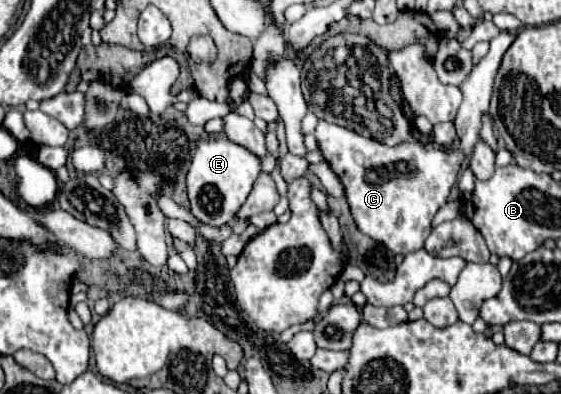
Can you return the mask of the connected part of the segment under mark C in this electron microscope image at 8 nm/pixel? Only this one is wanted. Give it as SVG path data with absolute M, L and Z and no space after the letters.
M502 31L498 37L494 37L486 57L472 69L472 73L466 77L466 83L460 85L464 99L454 119L458 141L452 145L452 149L424 147L420 141L404 141L400 145L388 147L346 127L328 121L318 123L314 137L318 139L318 147L324 159L330 163L332 171L344 185L346 201L358 229L374 241L382 243L394 255L408 255L422 249L426 237L430 235L432 217L446 203L464 159L468 153L472 153L478 141L482 113L488 111L490 103L494 73L498 73L498 65L510 47L510 41L514 41L514 37L508 31Z

